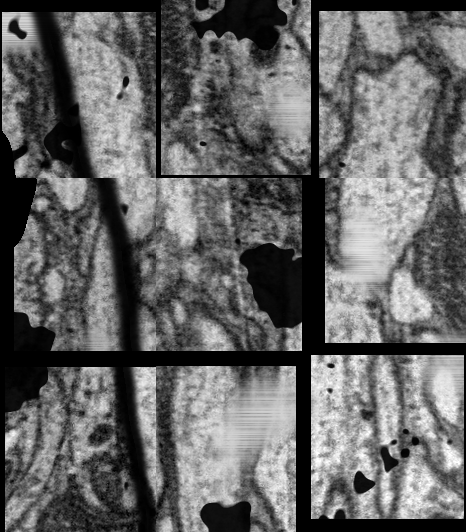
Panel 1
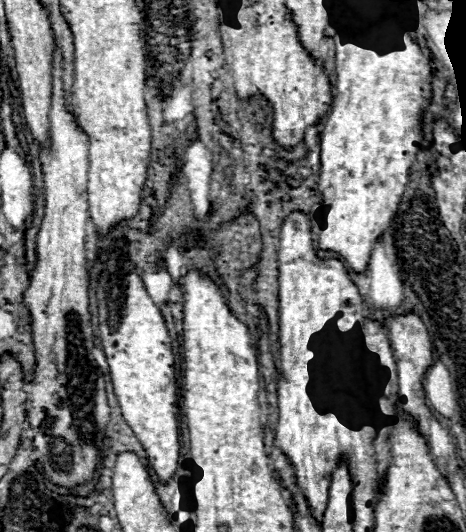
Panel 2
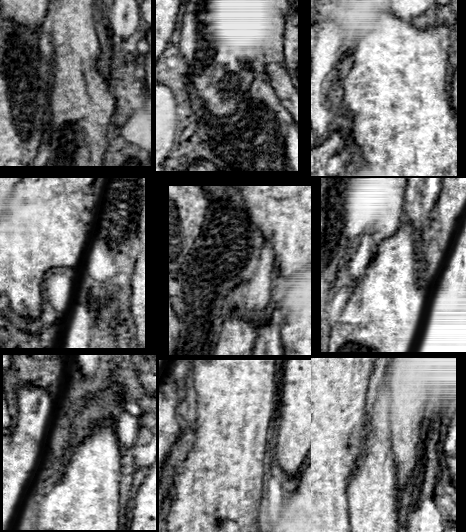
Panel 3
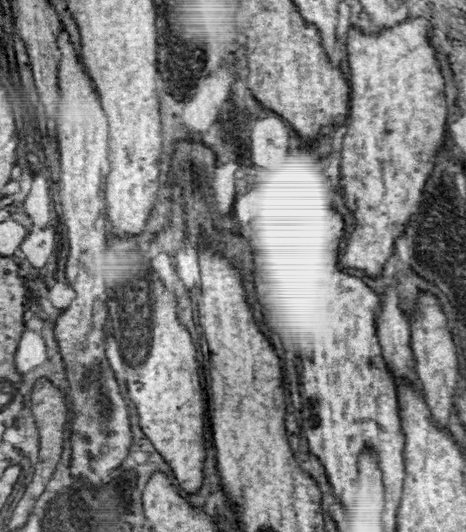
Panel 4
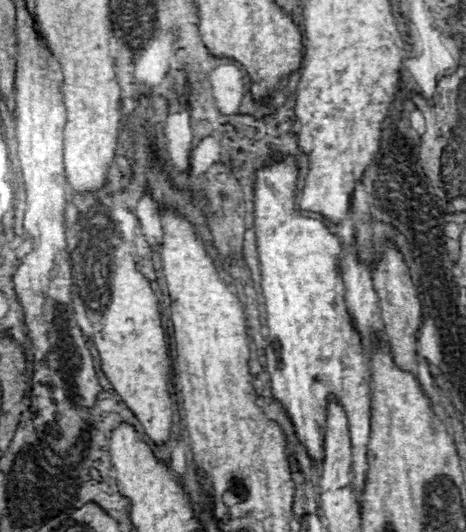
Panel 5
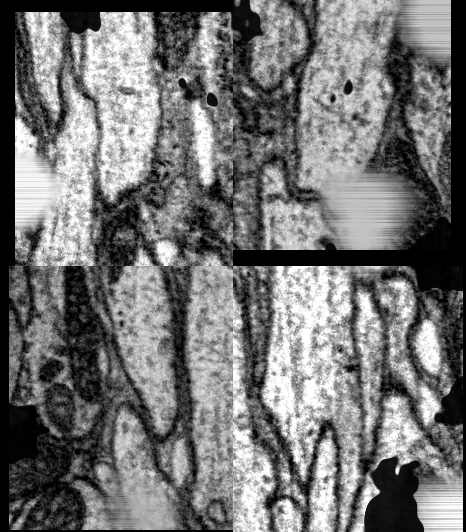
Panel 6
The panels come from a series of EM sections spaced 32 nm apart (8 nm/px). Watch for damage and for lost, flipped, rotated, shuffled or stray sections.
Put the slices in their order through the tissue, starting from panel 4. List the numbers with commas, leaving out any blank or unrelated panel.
4, 5, 3, 2, 6, 1

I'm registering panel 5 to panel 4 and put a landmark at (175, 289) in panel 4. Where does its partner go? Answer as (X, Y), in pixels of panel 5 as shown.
(136, 236)

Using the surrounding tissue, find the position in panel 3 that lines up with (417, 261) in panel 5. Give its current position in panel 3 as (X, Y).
(211, 315)

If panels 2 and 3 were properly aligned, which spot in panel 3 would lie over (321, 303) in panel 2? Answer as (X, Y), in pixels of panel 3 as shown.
(10, 484)

